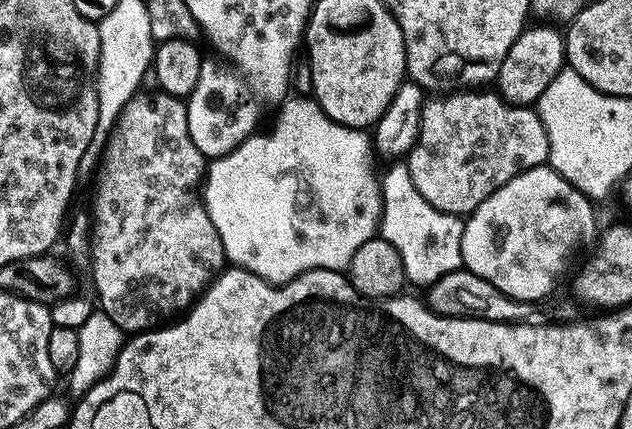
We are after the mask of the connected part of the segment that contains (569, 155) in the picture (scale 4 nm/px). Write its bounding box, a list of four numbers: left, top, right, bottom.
[538,67,612,184]

